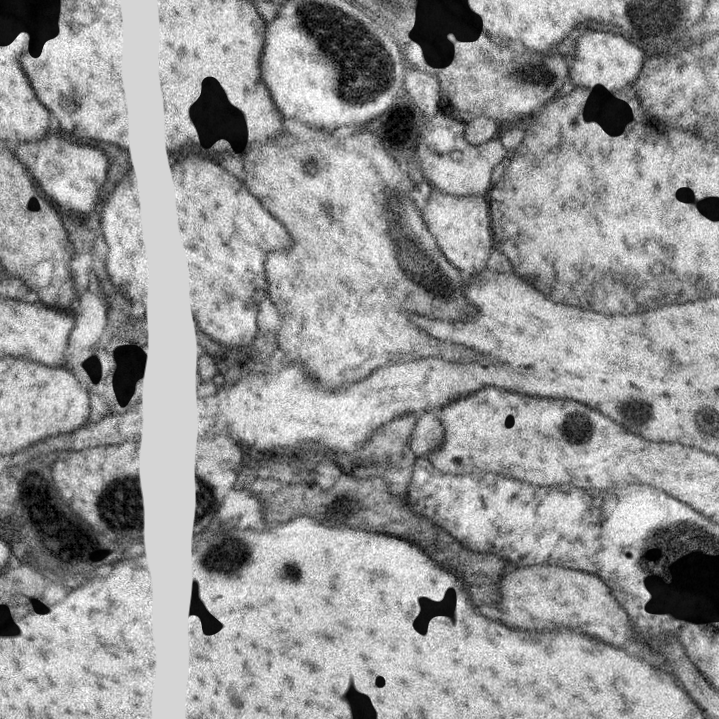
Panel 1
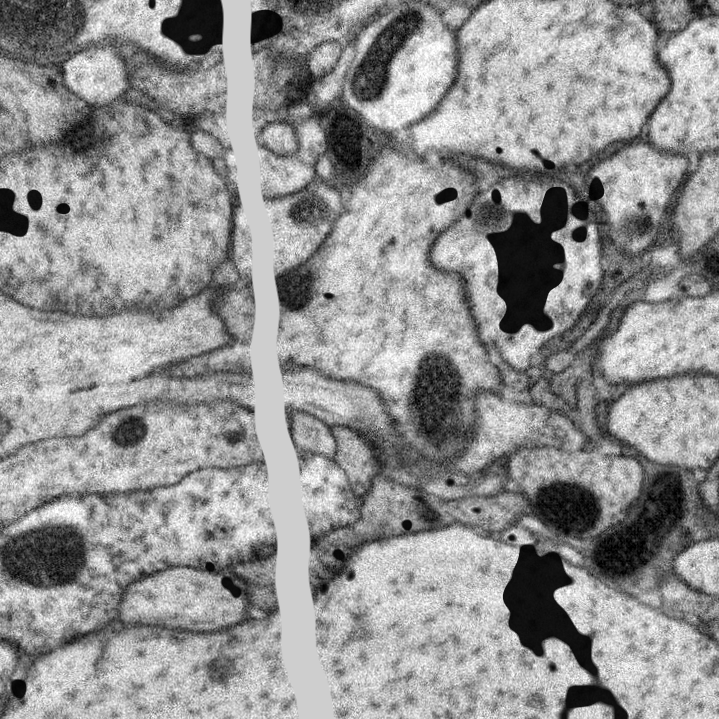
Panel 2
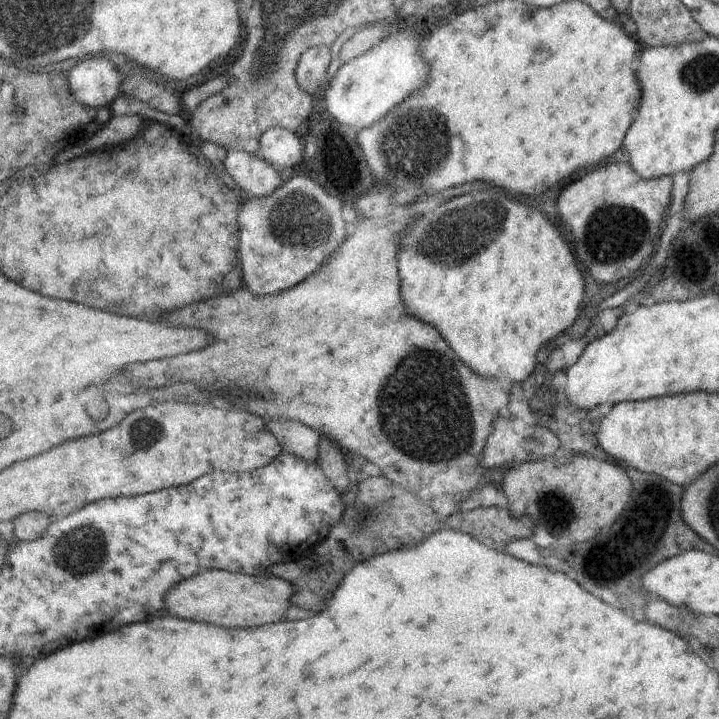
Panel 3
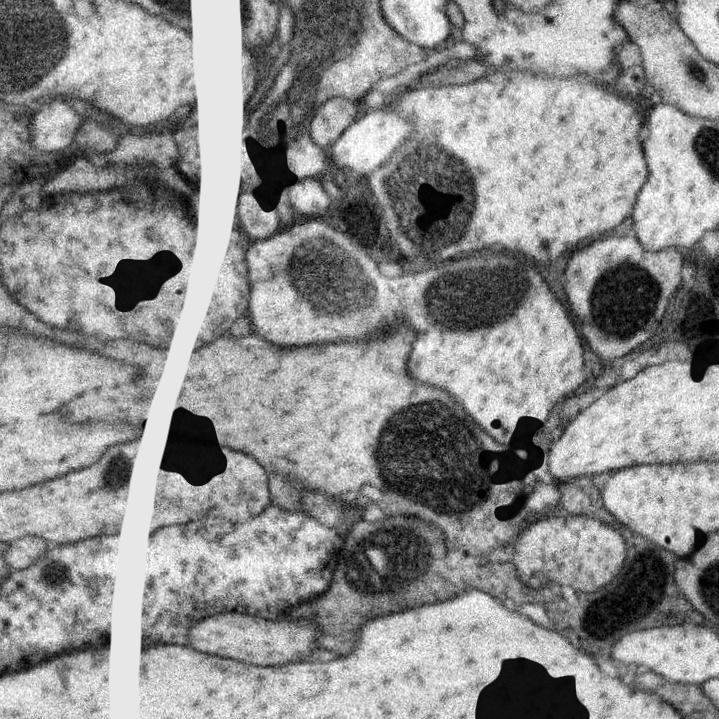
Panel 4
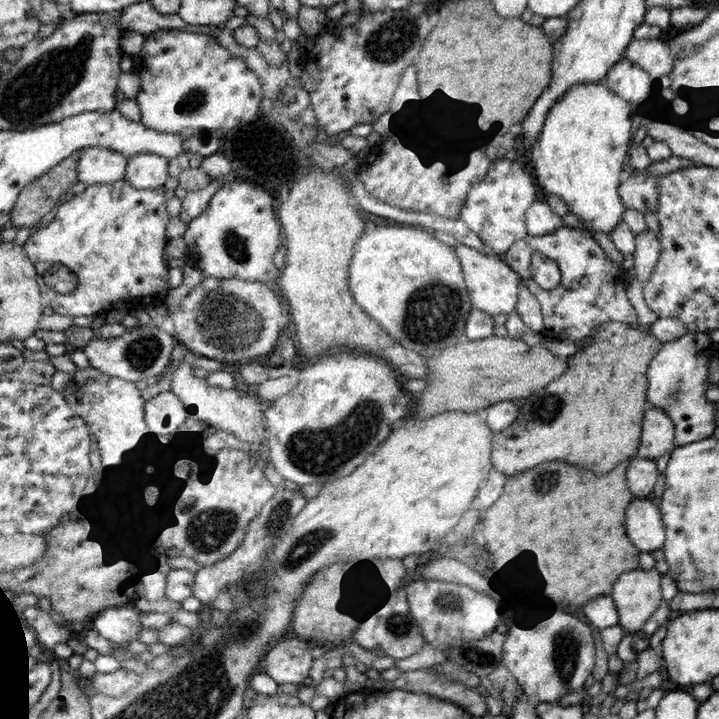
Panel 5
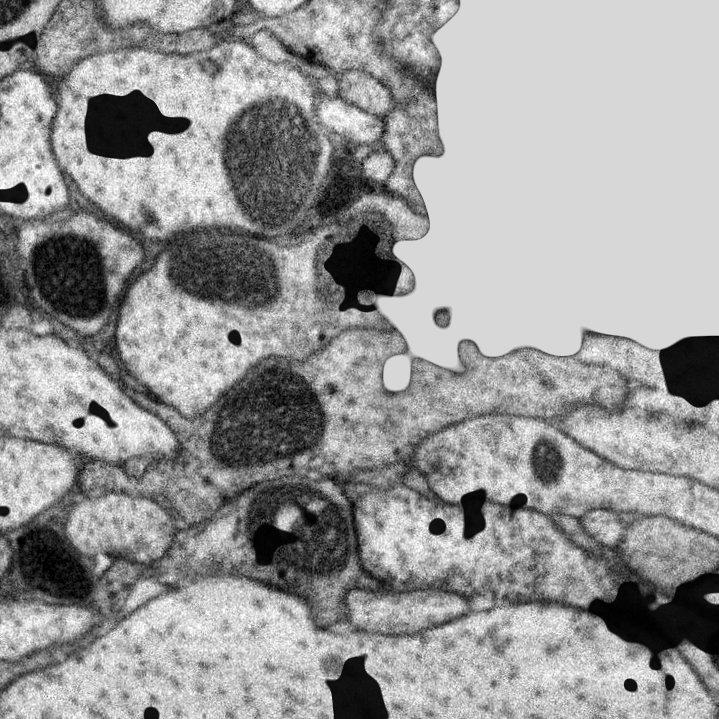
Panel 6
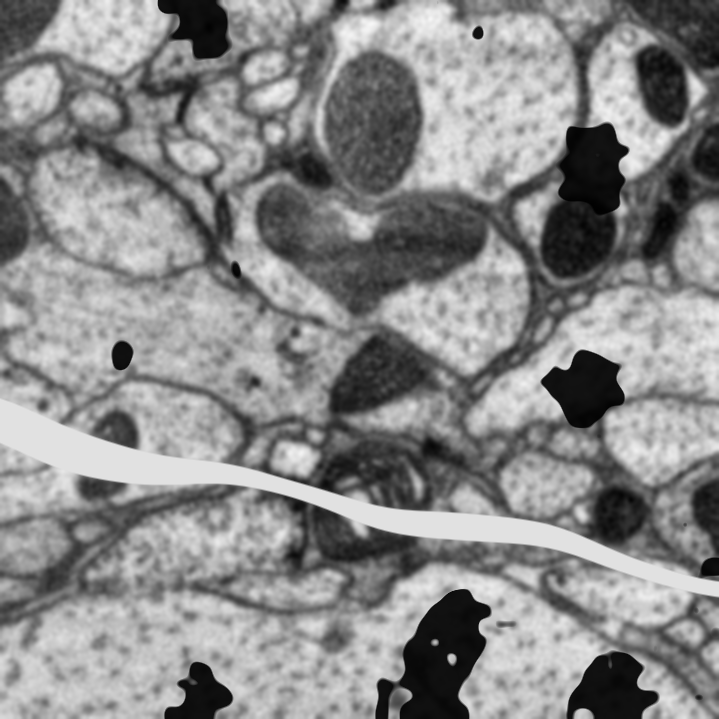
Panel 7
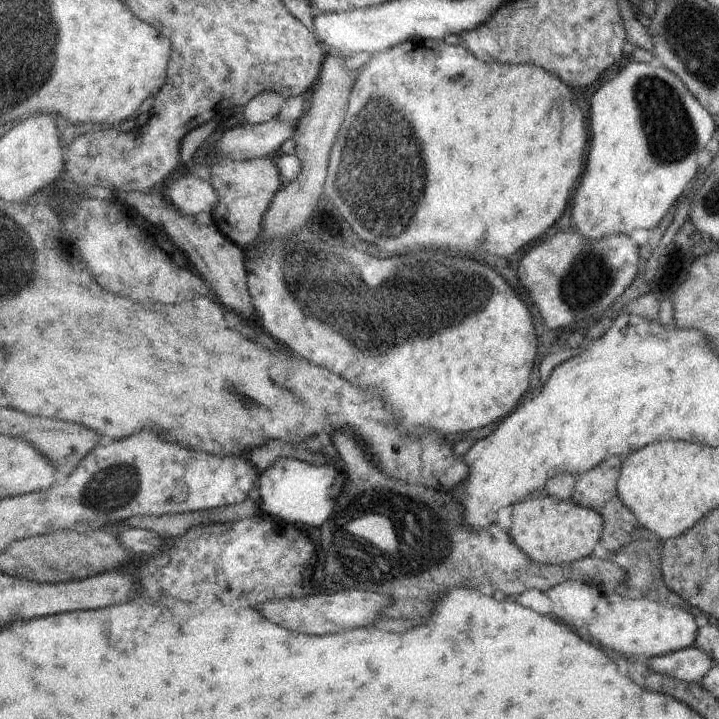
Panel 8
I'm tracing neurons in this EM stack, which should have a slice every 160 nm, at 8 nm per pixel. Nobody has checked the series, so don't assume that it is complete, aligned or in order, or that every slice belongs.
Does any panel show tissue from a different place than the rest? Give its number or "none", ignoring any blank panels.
5

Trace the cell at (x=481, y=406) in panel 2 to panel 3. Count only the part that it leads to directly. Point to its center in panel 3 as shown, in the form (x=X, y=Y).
(x=513, y=440)

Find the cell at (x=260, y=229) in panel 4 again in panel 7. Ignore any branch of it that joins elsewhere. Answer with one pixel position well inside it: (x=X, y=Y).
(x=196, y=159)

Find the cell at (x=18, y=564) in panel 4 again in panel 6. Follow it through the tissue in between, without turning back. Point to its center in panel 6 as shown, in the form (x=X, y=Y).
(x=605, y=528)

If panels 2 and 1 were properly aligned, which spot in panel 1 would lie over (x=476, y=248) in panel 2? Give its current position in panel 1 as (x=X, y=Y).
(x=276, y=249)

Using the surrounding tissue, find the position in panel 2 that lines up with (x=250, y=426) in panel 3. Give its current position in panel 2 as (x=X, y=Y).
(x=234, y=428)

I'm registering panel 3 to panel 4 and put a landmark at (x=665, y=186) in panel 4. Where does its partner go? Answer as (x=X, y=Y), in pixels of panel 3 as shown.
(x=648, y=127)

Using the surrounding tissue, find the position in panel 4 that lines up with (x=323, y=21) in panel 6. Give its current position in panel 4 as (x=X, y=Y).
(x=366, y=55)

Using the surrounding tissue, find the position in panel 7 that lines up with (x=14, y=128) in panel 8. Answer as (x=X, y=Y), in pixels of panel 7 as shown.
(x=0, y=91)

